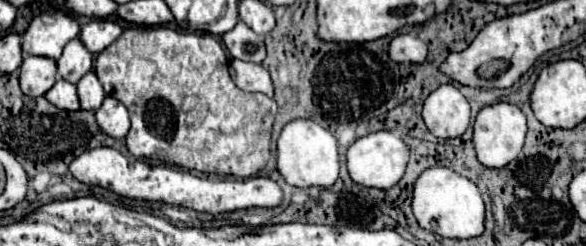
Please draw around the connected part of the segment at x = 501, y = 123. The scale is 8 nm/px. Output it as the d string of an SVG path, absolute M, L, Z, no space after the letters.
M498 102L498 104L482 108L474 122L474 138L472 138L478 160L490 168L504 168L508 162L512 162L520 154L524 146L526 130L528 130L526 116L518 106L508 102Z

